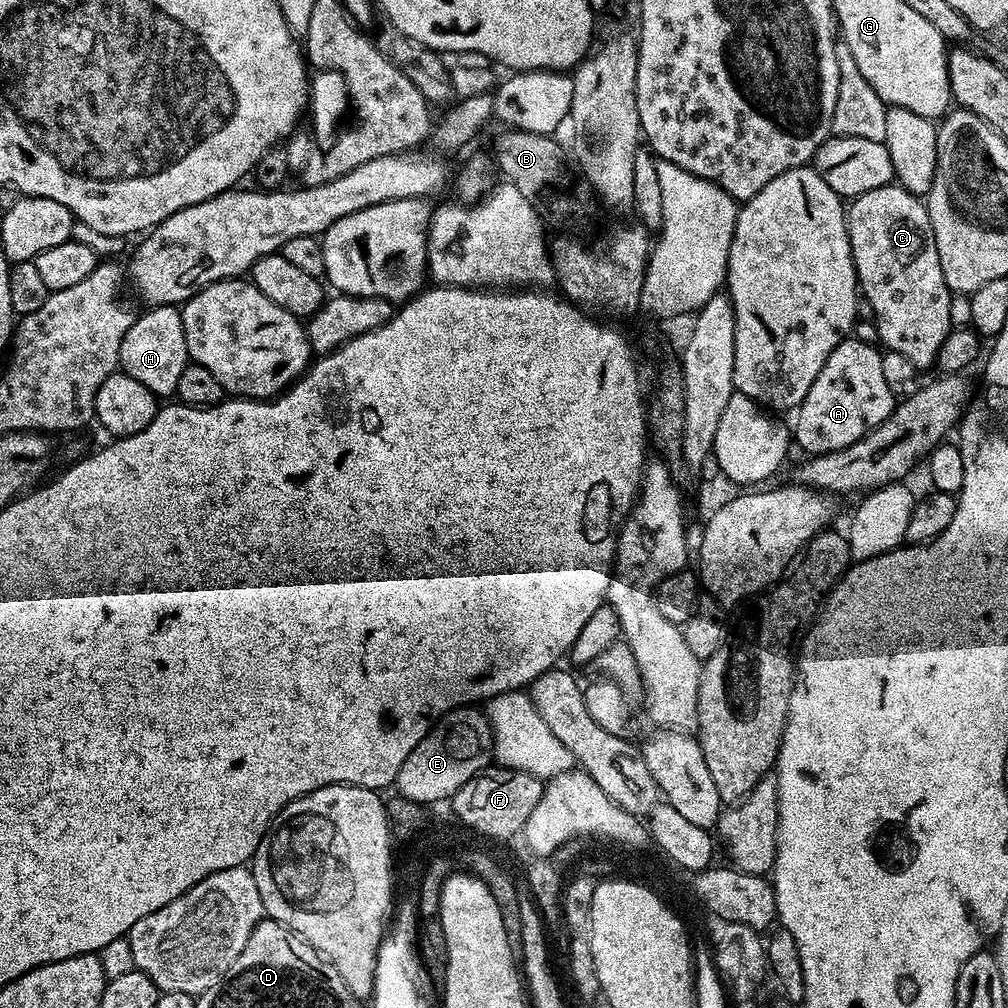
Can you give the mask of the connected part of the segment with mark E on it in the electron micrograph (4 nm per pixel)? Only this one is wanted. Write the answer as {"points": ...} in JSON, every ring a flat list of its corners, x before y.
{"points":[[476,706,453,708,436,721,428,736,410,750,410,758,402,762,394,785,399,795,423,806,447,801,470,778,493,763,492,727,487,715,478,709]]}

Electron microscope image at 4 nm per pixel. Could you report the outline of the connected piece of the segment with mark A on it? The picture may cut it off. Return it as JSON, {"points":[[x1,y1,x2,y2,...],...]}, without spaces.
{"points":[[849,338,843,340,826,358,826,366,818,370,818,378,810,386,806,398,795,409,796,428,794,424,794,444,804,451,804,454,821,456,827,452,837,452,849,448,858,442,870,430,874,430,892,413,894,397,882,374,882,352,875,344,867,344,860,340]]}

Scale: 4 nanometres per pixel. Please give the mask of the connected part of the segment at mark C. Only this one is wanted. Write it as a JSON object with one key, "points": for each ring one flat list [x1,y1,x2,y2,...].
{"points":[[893,182,855,197,847,205,846,219,858,288,863,299,865,296,872,307,870,316,876,323,880,335,879,343,887,351,897,351,908,358,917,370,931,369,936,362,938,346,942,346,942,342,953,329,950,322,953,293,946,286,946,278,942,278,942,266,938,262,938,246,934,242,927,203,921,197,901,188,899,183]]}

